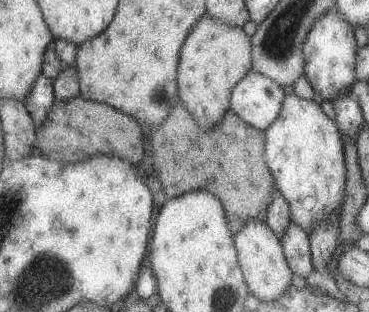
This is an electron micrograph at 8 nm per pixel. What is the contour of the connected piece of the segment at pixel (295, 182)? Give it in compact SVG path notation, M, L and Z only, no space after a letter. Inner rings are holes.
M297 94L285 95L283 108L275 122L265 131L265 158L272 172L276 189L287 200L291 218L307 236L317 224L323 224L333 212L342 213L345 202L347 168L344 141L337 123L331 120L321 106Z

